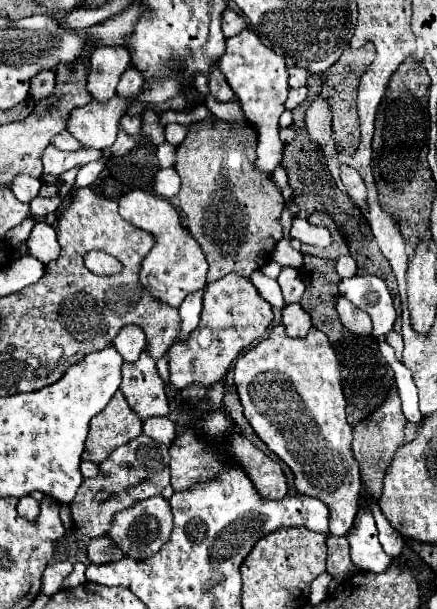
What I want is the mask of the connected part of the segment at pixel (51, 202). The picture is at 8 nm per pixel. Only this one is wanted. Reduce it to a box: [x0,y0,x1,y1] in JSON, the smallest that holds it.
[29,194,63,220]

